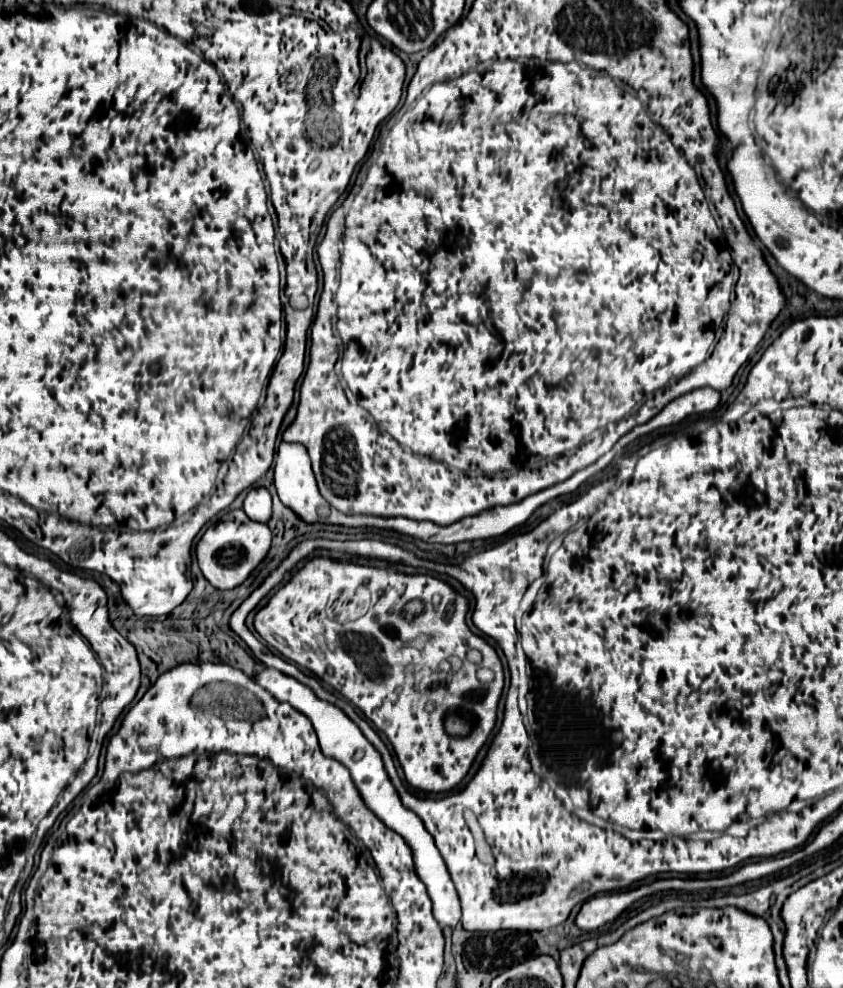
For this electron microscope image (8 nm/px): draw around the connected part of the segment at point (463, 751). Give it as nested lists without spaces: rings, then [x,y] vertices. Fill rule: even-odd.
[[[316,555],[268,599],[268,603],[256,613],[254,627],[272,649],[336,689],[340,695],[352,701],[366,715],[366,719],[374,723],[375,728],[386,733],[400,761],[406,783],[412,789],[422,793],[448,793],[468,775],[474,759],[488,741],[496,725],[496,709],[504,687],[498,653],[484,637],[468,629],[468,611],[468,599],[460,595],[452,585],[432,575],[410,575],[400,573],[394,567],[362,565],[350,559]],[[348,583],[368,587],[368,591],[372,593],[372,603],[364,617],[348,623],[336,623],[326,615],[324,609],[330,593],[338,585]],[[410,599],[422,599],[426,605],[424,615],[406,621],[400,617],[400,613]],[[468,649],[478,649],[482,653],[480,665],[472,665],[466,659]],[[478,669],[490,669],[494,673],[494,679],[482,683],[476,675]]]

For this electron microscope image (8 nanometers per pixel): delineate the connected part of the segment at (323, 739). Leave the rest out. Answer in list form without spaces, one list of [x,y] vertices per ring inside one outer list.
[[[260,667],[254,675],[254,681],[264,687],[276,701],[282,701],[282,703],[288,703],[292,705],[296,711],[304,713],[310,721],[312,721],[312,727],[318,735],[318,741],[320,741],[320,749],[326,757],[330,759],[336,759],[338,763],[342,763],[348,771],[350,771],[350,777],[362,797],[362,801],[380,817],[380,821],[392,829],[394,833],[398,833],[412,849],[412,857],[414,857],[414,869],[420,877],[420,881],[426,885],[426,891],[432,899],[432,911],[434,911],[434,919],[442,925],[442,927],[454,927],[458,921],[460,921],[460,901],[458,901],[458,895],[456,895],[456,889],[450,881],[450,875],[448,875],[448,869],[432,841],[432,835],[424,829],[422,821],[418,821],[418,815],[414,815],[412,811],[404,809],[396,789],[392,787],[392,783],[388,781],[388,775],[384,771],[384,765],[382,765],[382,757],[380,753],[370,745],[370,741],[362,735],[362,731],[354,725],[354,721],[350,717],[346,717],[346,713],[342,713],[342,709],[338,709],[336,705],[328,703],[328,701],[320,701],[312,689],[308,689],[306,685],[298,683],[296,679],[276,671],[276,669],[270,669],[270,667]]]

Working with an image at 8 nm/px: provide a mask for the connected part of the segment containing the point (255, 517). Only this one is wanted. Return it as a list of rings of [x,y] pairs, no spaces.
[[[252,487],[244,499],[244,513],[252,521],[266,523],[272,515],[272,497],[266,491],[266,487]]]

